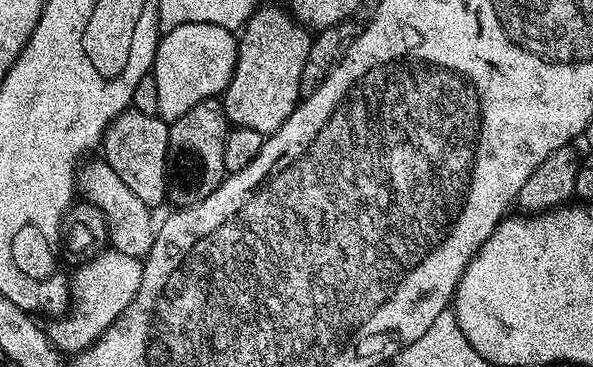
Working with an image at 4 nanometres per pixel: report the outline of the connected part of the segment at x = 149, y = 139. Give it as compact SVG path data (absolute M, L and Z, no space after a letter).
M127 109L115 117L100 144L100 155L104 162L112 169L116 169L116 177L120 177L120 181L124 181L124 185L128 185L128 189L132 189L132 193L136 193L136 197L140 197L140 201L144 201L151 209L157 208L157 203L167 202L166 154L169 136L170 128L166 120L159 119L157 115L145 115L139 111Z

